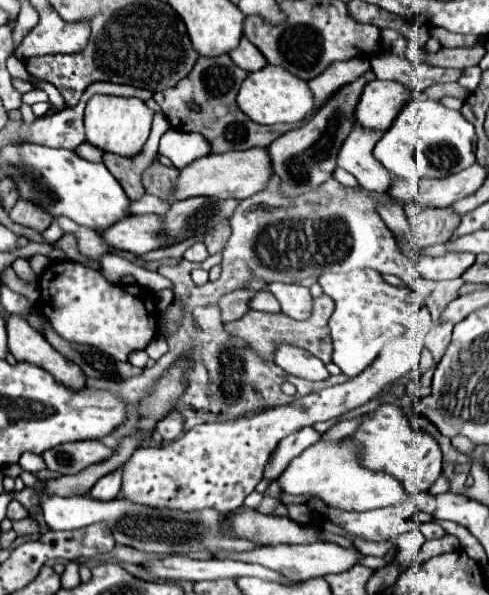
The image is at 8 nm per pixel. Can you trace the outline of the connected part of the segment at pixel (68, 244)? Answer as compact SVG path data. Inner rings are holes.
M63 234L57 242L53 242L51 244L53 248L59 248L61 252L65 252L65 256L69 258L69 260L73 260L73 262L85 262L85 260L89 260L87 256L83 256L81 252L79 252L79 248L77 248L77 238L73 236L73 234Z

